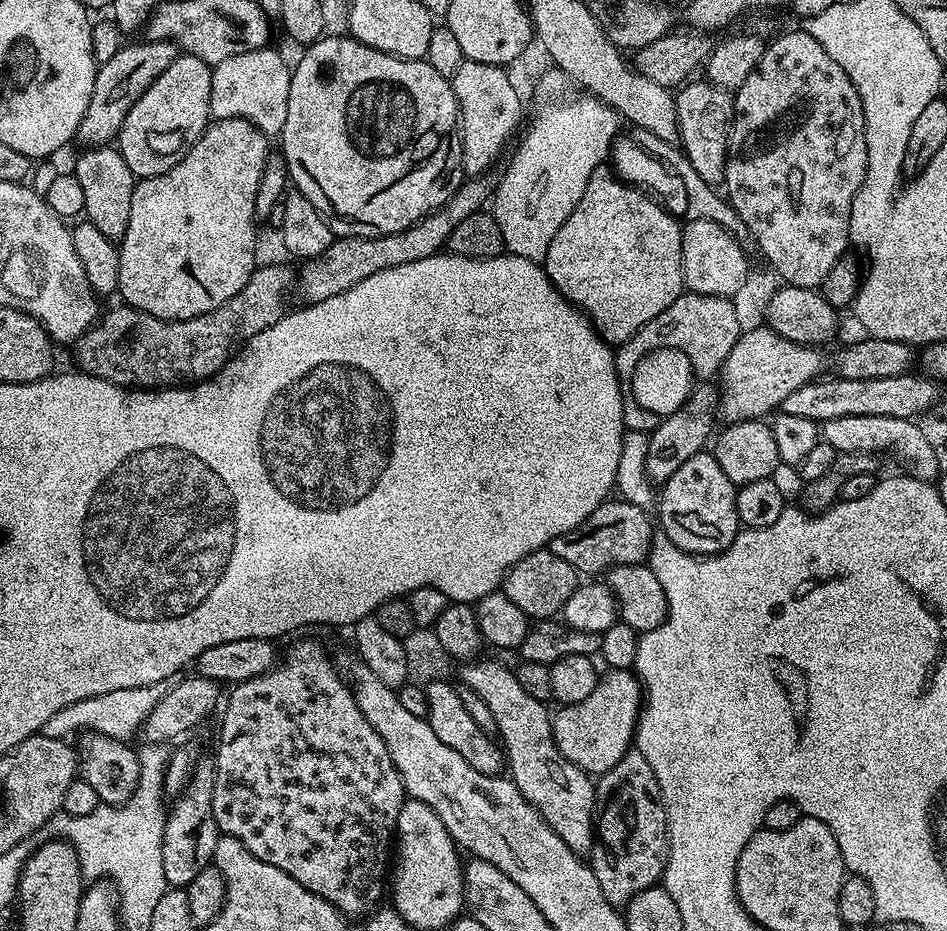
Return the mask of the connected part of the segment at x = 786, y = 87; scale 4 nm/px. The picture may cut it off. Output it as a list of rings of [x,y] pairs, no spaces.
[[[803,30],[788,32],[785,36],[778,37],[773,44],[771,41],[765,47],[758,66],[754,66],[750,78],[746,78],[746,82],[742,82],[742,86],[735,89],[734,92],[734,115],[732,132],[728,136],[728,157],[726,158],[723,187],[728,188],[726,199],[734,206],[738,218],[742,218],[742,222],[748,227],[749,237],[754,244],[756,240],[761,254],[768,259],[769,266],[784,279],[781,281],[785,285],[793,284],[799,288],[819,289],[823,285],[824,279],[830,274],[830,270],[834,270],[838,261],[845,259],[847,252],[844,251],[850,248],[848,238],[850,210],[854,198],[866,178],[867,169],[868,147],[864,137],[864,107],[860,101],[858,90],[854,86],[854,82],[850,82],[846,70],[842,70],[842,66],[838,66],[838,62],[834,62],[834,58],[830,58],[830,54],[826,54],[826,50],[822,50],[818,41],[810,38],[810,34]]]

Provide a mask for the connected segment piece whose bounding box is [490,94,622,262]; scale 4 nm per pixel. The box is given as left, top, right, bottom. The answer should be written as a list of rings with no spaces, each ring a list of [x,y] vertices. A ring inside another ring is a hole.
[[[591,94],[580,96],[556,96],[552,104],[544,104],[536,112],[524,141],[516,148],[504,177],[494,184],[490,196],[490,211],[498,222],[498,230],[502,230],[504,247],[513,256],[521,256],[527,260],[543,261],[546,250],[550,250],[550,242],[554,234],[574,214],[574,206],[582,198],[582,190],[586,190],[586,182],[590,182],[590,174],[601,167],[609,159],[611,150],[621,135],[622,117],[609,104],[603,104],[599,98]]]

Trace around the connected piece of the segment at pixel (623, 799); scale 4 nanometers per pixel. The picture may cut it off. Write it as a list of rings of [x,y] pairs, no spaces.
[[[630,750],[611,770],[599,777],[596,799],[596,842],[590,853],[590,867],[594,878],[598,878],[598,886],[602,886],[602,894],[606,894],[606,902],[617,910],[624,910],[635,896],[642,894],[642,890],[661,883],[668,861],[668,823],[658,778],[654,778],[654,770],[650,770],[650,762],[646,762],[644,755],[639,750]]]

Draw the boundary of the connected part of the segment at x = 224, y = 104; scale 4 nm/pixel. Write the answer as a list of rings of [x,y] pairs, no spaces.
[[[249,54],[226,58],[214,65],[210,84],[210,110],[213,121],[242,118],[250,121],[269,138],[279,137],[286,126],[286,102],[290,102],[292,68],[280,56]]]

